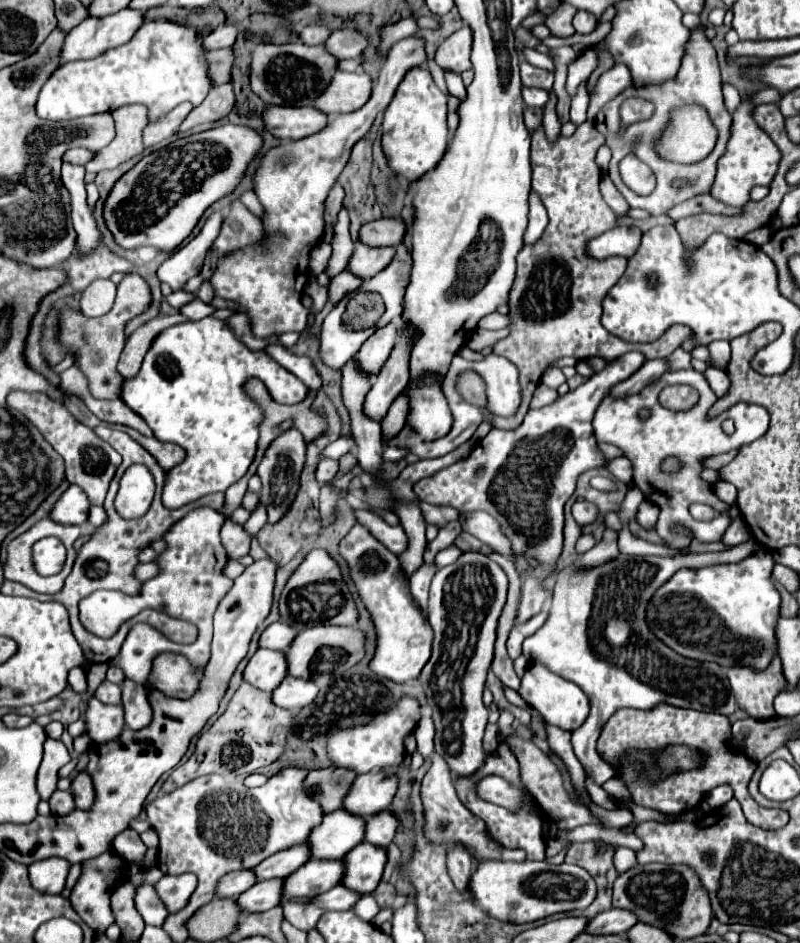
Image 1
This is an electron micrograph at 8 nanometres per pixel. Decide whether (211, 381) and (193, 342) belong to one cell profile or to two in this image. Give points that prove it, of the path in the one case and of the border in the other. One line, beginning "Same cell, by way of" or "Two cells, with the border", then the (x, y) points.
Same cell, by way of (204, 362)

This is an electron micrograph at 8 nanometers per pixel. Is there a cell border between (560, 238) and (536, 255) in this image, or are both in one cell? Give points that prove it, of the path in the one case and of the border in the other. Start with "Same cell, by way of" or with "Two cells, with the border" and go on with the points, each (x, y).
Same cell, by way of (548, 243)

